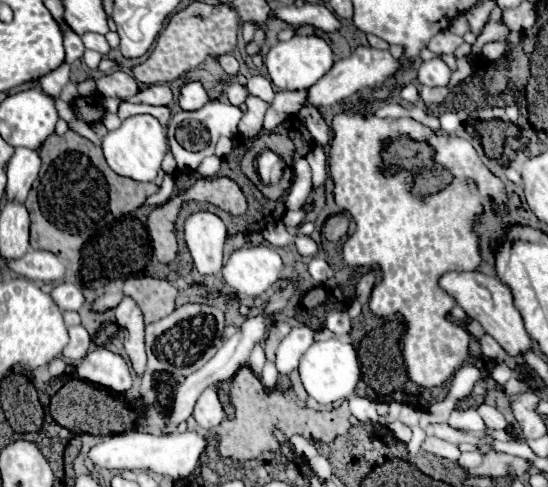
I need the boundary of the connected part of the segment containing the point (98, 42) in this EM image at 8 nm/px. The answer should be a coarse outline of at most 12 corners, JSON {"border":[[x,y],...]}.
{"border":[[88,32],[82,42],[88,50],[96,50],[102,56],[110,52],[106,38]]}

